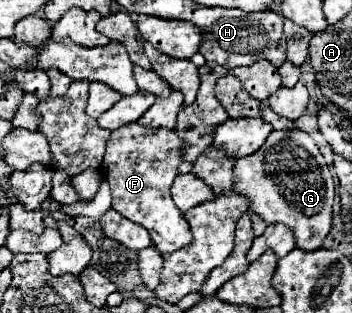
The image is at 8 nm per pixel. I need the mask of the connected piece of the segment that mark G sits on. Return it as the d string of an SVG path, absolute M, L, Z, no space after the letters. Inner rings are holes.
M283 129L273 131L267 141L247 157L235 159L233 165L233 189L247 197L249 211L263 217L265 223L285 223L297 239L297 247L303 251L315 251L321 247L325 235L331 229L331 207L333 207L333 179L327 169L327 163L323 155L319 153L319 147L315 145L313 137L301 129Z

